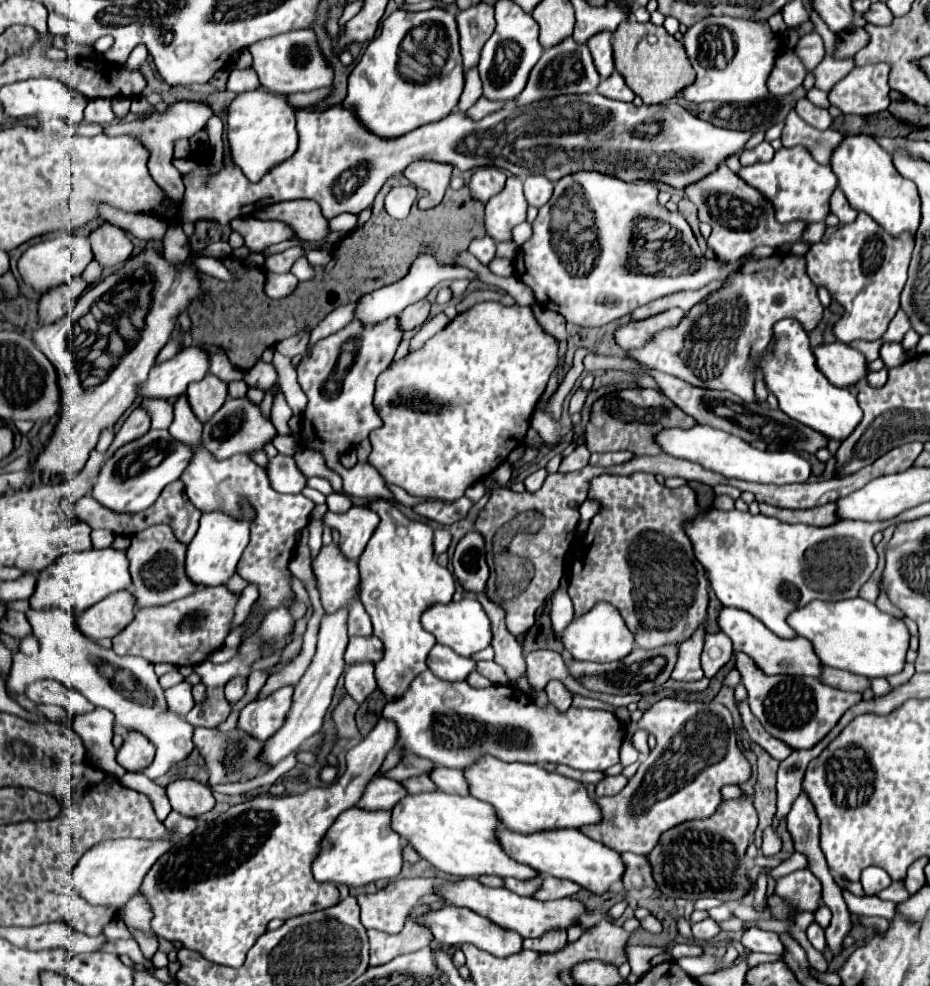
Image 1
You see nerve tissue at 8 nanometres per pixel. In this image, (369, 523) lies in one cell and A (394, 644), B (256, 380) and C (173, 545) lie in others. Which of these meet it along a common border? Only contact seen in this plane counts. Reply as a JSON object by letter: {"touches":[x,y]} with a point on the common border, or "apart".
{"A":{"touches":[373,530]},"B":"apart","C":"apart"}

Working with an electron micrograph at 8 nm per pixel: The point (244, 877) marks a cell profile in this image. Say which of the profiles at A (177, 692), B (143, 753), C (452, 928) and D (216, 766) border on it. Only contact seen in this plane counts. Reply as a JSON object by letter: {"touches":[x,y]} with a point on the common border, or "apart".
{"A":"apart","B":"apart","C":"apart","D":"apart"}

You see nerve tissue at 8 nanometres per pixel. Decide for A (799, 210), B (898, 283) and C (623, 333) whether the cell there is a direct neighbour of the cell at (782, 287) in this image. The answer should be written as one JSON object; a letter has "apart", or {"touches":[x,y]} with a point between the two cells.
{"A":"apart","B":{"touches":[807,272]},"C":{"touches":[656,332]}}

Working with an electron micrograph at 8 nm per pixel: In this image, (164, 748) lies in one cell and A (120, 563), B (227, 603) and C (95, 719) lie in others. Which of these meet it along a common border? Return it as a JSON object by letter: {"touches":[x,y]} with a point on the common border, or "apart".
{"A":{"touches":[54,606]},"B":{"touches":[133,656]},"C":{"touches":[109,711]}}

